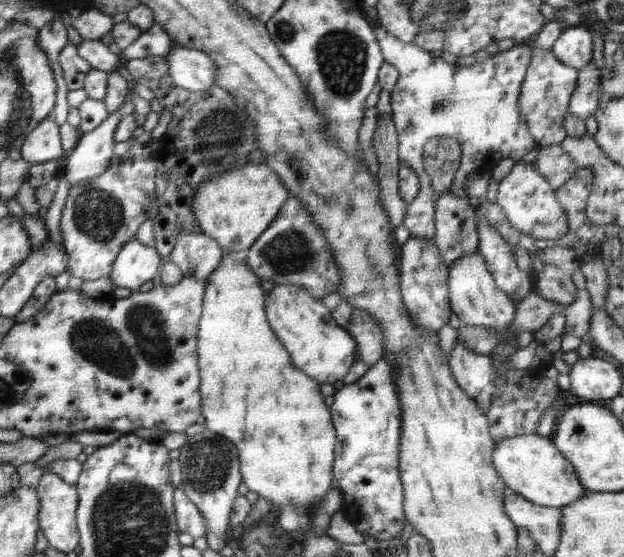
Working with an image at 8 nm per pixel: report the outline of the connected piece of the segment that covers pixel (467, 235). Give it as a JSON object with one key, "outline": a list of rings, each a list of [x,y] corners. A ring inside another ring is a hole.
{"outline":[[[451,189],[435,197],[435,235],[432,238],[447,269],[463,255],[479,250],[475,209],[469,198],[458,198]]]}

